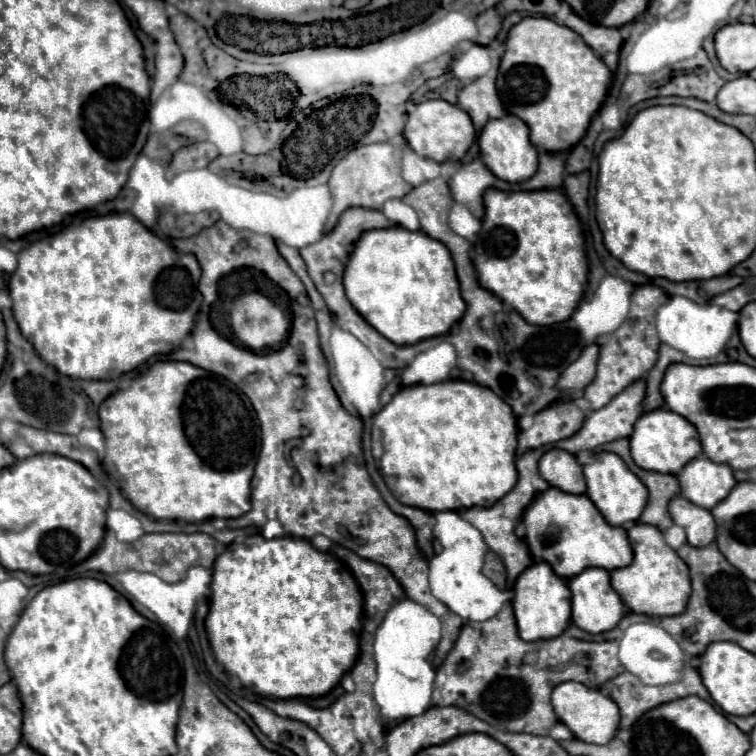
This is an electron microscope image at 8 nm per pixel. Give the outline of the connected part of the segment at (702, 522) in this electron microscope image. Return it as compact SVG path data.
M677 495L669 503L669 515L675 525L683 527L687 533L687 543L693 547L705 547L715 539L715 521L713 515L687 501L685 497Z

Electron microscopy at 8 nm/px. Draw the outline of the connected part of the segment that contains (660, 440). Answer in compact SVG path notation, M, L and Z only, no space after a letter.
M655 409L649 413L643 413L629 437L631 457L637 467L645 471L657 471L657 473L671 473L677 475L681 471L681 465L687 465L693 457L701 455L701 443L697 437L697 429L685 421L685 417L669 411L669 409Z

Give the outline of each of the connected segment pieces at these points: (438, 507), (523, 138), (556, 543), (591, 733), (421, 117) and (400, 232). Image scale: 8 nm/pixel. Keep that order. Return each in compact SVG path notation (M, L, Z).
M455 379L399 389L399 393L373 417L371 451L387 487L403 505L413 505L423 511L459 511L463 507L487 509L517 483L517 433L517 417L503 399L489 387Z
M513 115L501 117L497 121L489 121L479 135L481 161L491 169L491 173L507 183L527 181L537 171L537 149L529 141L529 127Z
M549 487L545 493L537 495L533 503L525 509L523 525L523 539L533 559L537 563L549 563L553 571L563 579L571 579L589 567L613 571L633 561L633 549L625 537L625 529L611 527L587 495L569 495L561 493L555 487Z
M567 681L561 683L553 689L551 695L551 705L555 709L555 715L561 723L565 723L573 735L585 743L605 743L611 741L617 725L619 725L619 713L617 713L617 705L613 705L613 701L609 701L609 697L605 697L605 693L601 693L599 689L589 689L581 683L575 681Z
M425 101L415 105L415 109L409 113L403 135L409 147L419 157L445 163L445 161L459 161L467 153L467 149L475 139L475 129L473 123L469 121L469 115L463 109L457 109L457 105L451 105L447 101Z
M387 227L363 233L345 267L343 285L355 311L395 345L413 345L421 339L445 335L465 313L447 247L423 231Z

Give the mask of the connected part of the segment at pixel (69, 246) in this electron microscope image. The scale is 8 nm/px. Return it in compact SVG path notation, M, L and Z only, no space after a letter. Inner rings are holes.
M113 213L113 215L105 215L105 217L85 219L81 225L63 229L61 233L57 233L53 239L53 245L49 245L47 241L37 241L31 247L23 249L17 257L19 257L19 265L17 265L15 273L9 277L9 295L13 301L13 317L21 329L21 335L35 347L39 357L45 363L49 363L51 367L55 367L59 375L65 375L65 377L111 381L127 371L137 369L141 363L145 363L153 355L171 353L173 349L177 349L181 345L183 337L191 331L195 315L201 305L201 295L197 291L201 271L199 271L195 257L175 251L171 245L161 241L155 233L145 229L131 213Z

